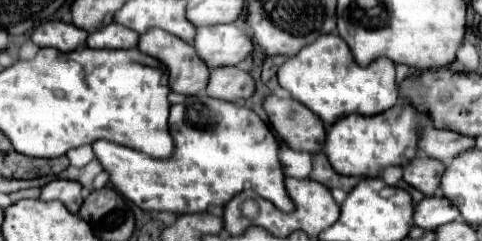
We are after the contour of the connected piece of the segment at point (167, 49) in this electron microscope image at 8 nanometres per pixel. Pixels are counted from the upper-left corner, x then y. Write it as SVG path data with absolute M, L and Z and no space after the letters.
M148 29L140 35L138 49L168 67L170 89L182 95L196 95L208 85L210 69L194 47L162 29Z

